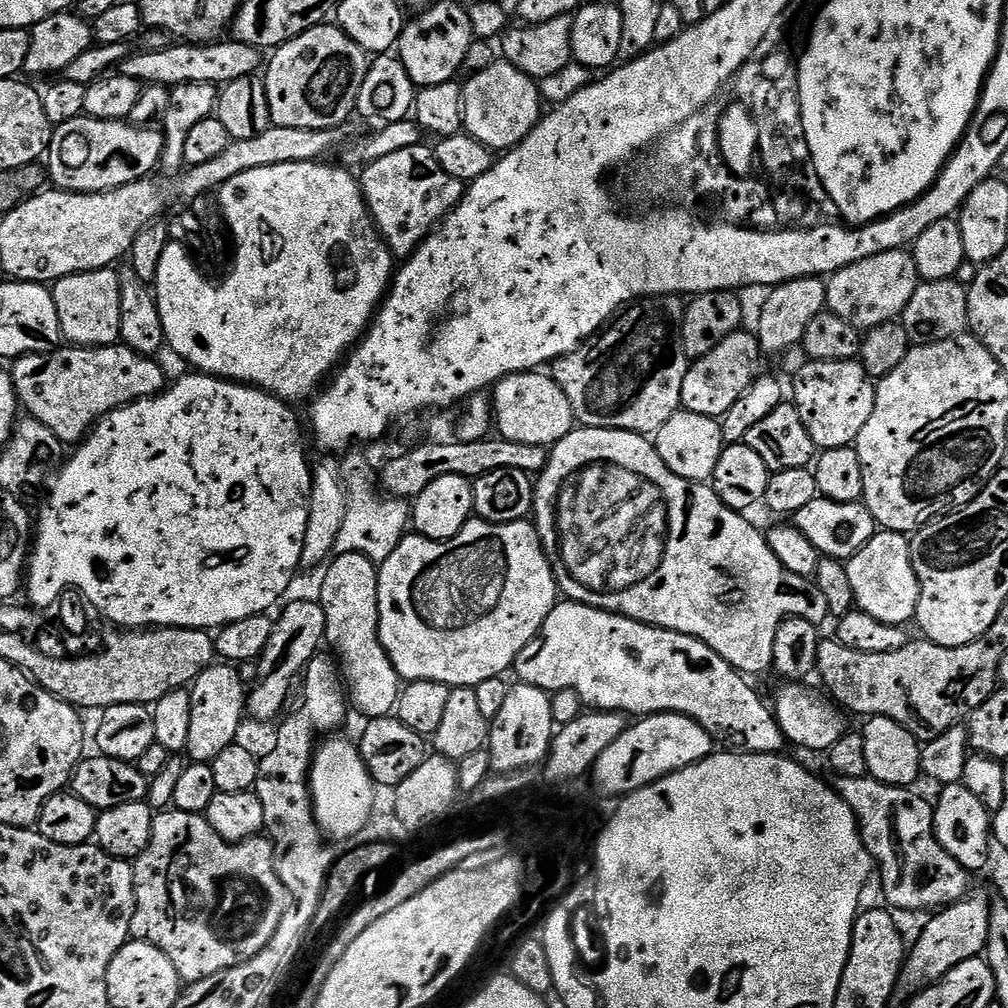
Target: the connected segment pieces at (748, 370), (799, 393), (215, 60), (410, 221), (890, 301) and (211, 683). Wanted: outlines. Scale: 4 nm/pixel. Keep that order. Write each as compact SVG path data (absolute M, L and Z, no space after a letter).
M741 330L730 334L730 338L718 342L718 346L710 350L710 354L689 367L686 382L682 382L680 402L683 411L723 418L730 406L734 406L738 398L747 394L748 387L756 381L761 371L760 360L762 361L759 339L751 331L748 332Z
M856 360L846 362L804 362L796 372L796 385L790 396L817 449L846 448L855 445L862 426L874 414L877 381L871 380Z
M231 38L225 39L223 42L209 42L206 44L176 42L173 45L173 48L161 46L155 50L143 50L144 52L138 53L137 56L136 53L128 55L118 65L119 75L134 78L144 86L160 84L164 88L171 89L177 84L215 84L217 86L223 86L234 82L238 78L246 78L247 76L259 73L262 68L262 60L260 64L260 56L262 56L261 49L240 44Z
M419 143L406 150L386 154L386 158L378 158L373 164L367 165L363 169L364 176L359 177L360 186L364 189L364 201L368 204L368 213L396 258L411 256L412 251L432 233L433 228L445 216L449 216L466 191L465 181L450 178L450 174L446 174L446 170L438 166L435 151L431 147L424 147L423 143Z
M901 250L874 254L874 258L862 258L862 262L854 262L842 270L831 273L827 277L826 283L828 285L827 311L838 314L838 318L846 318L846 322L850 322L858 329L867 330L903 317L906 302L910 302L910 298L914 298L914 290L916 285L921 283L921 278L914 266L911 251Z
M213 662L206 671L200 673L200 677L190 686L192 697L190 698L190 742L186 749L189 761L198 764L211 764L226 746L237 743L240 732L240 723L246 720L246 680L240 677L241 669L228 662Z

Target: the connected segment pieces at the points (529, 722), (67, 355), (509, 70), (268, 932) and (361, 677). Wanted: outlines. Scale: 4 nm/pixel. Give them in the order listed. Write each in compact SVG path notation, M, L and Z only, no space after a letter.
M516 683L509 687L506 702L498 718L490 721L486 750L490 754L492 772L496 774L520 774L531 764L539 765L549 754L554 735L552 697L529 684Z
M119 342L100 347L61 346L54 352L17 356L10 371L19 407L27 415L38 418L42 426L54 430L60 443L65 446L81 443L106 413L136 400L157 396L166 387L162 370L156 365L153 357L139 356L137 352L125 348Z
M507 62L491 64L463 85L464 127L467 135L493 150L511 150L521 144L540 123L542 97L537 81Z
M160 810L153 815L150 842L134 861L134 882L136 909L131 939L158 946L158 950L174 962L181 981L188 984L230 970L257 956L270 938L274 938L278 922L282 922L290 907L290 890L282 878L278 878L274 866L272 841L259 835L230 844L198 812Z
M342 552L327 565L327 569L319 600L326 614L324 639L327 647L332 647L331 655L340 665L351 707L355 711L357 708L364 718L393 715L402 681L380 641L377 561L362 554Z

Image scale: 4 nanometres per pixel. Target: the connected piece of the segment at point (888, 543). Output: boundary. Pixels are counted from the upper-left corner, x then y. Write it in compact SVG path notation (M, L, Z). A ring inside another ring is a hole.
M877 531L875 536L858 550L848 561L850 586L854 590L855 607L878 618L878 622L903 624L915 621L916 607L920 597L920 583L912 565L912 545L902 532Z

